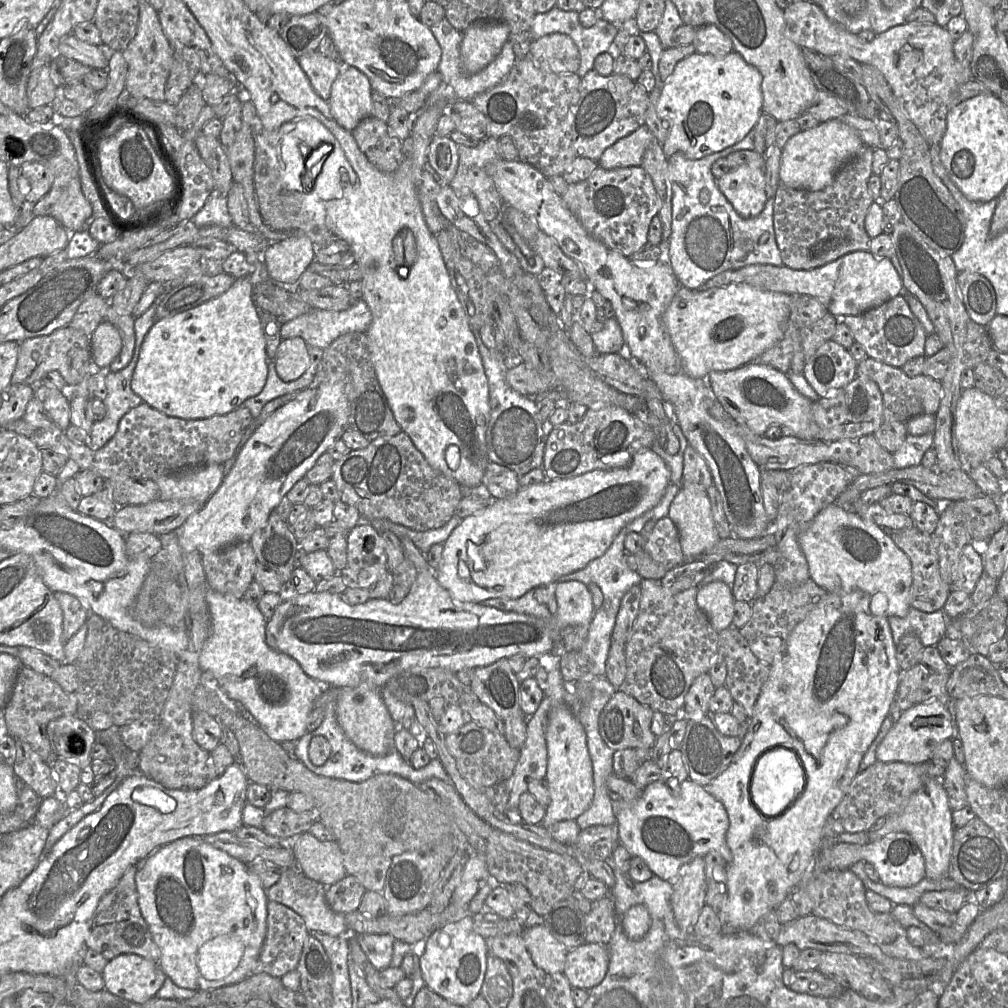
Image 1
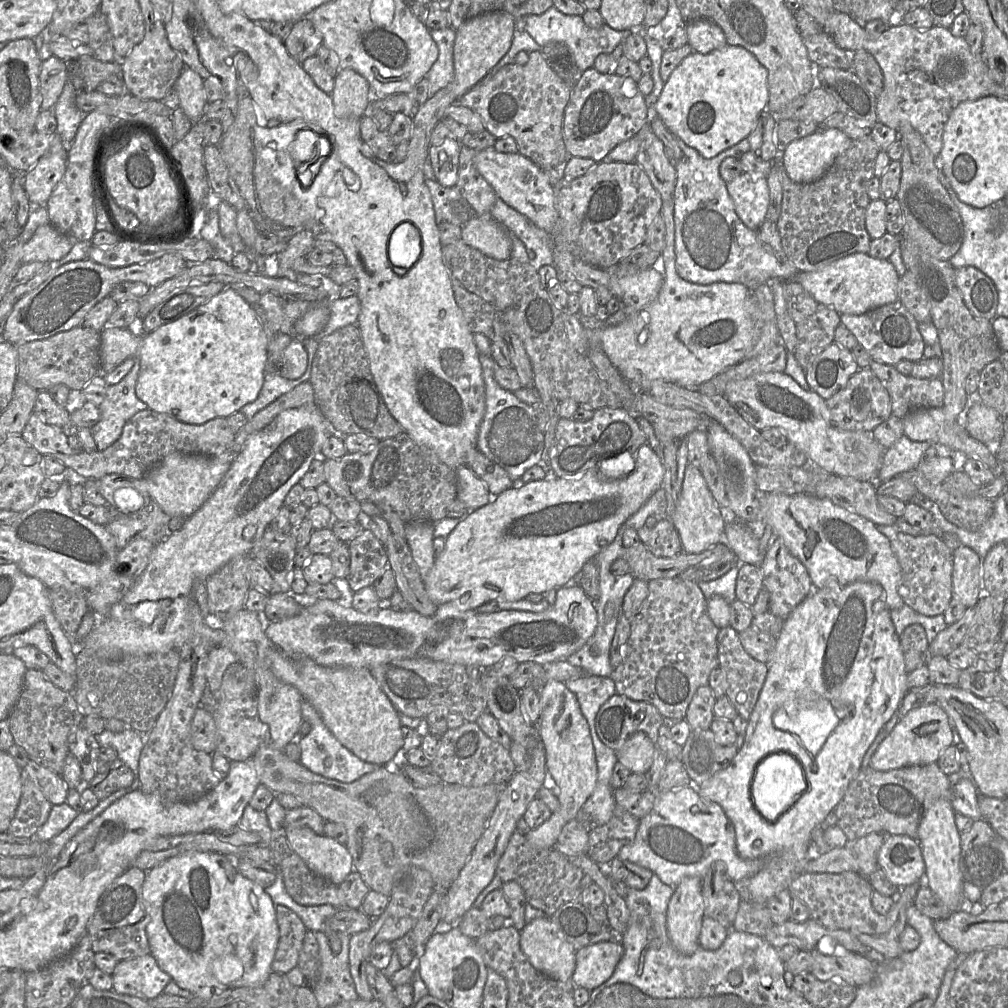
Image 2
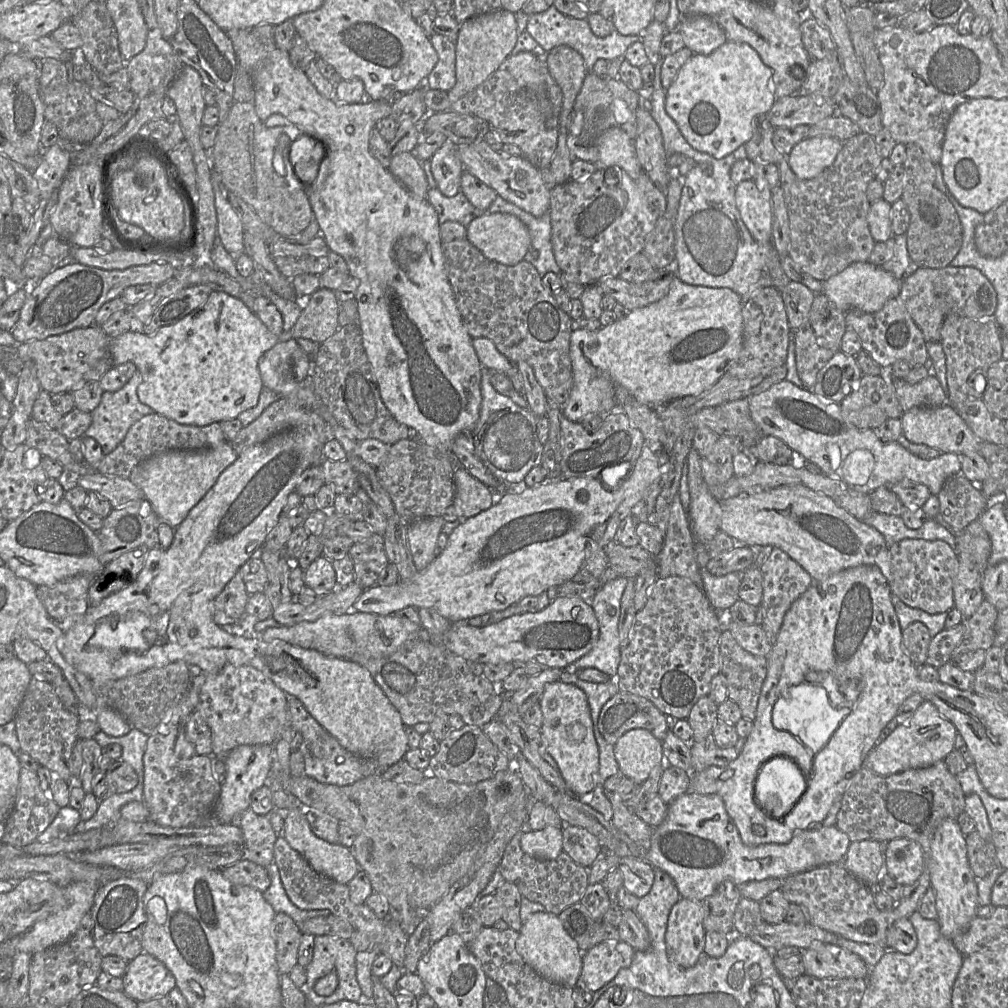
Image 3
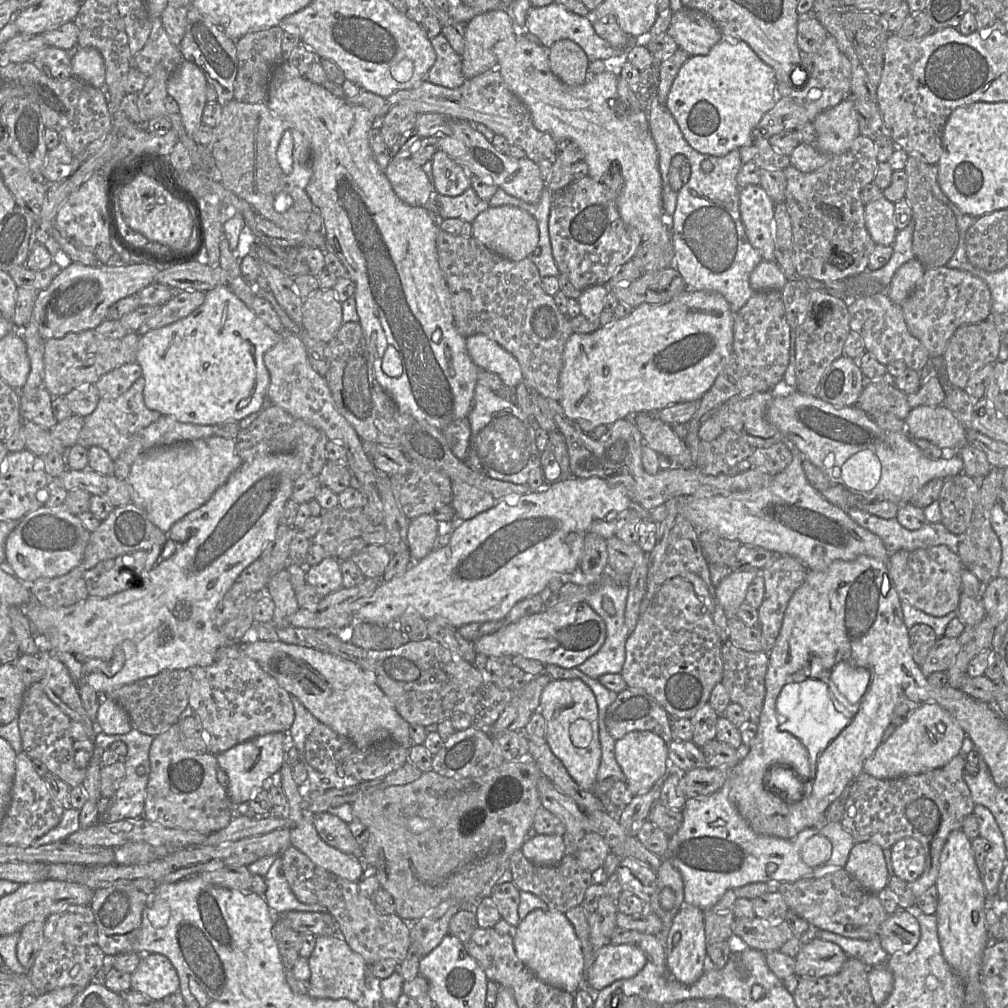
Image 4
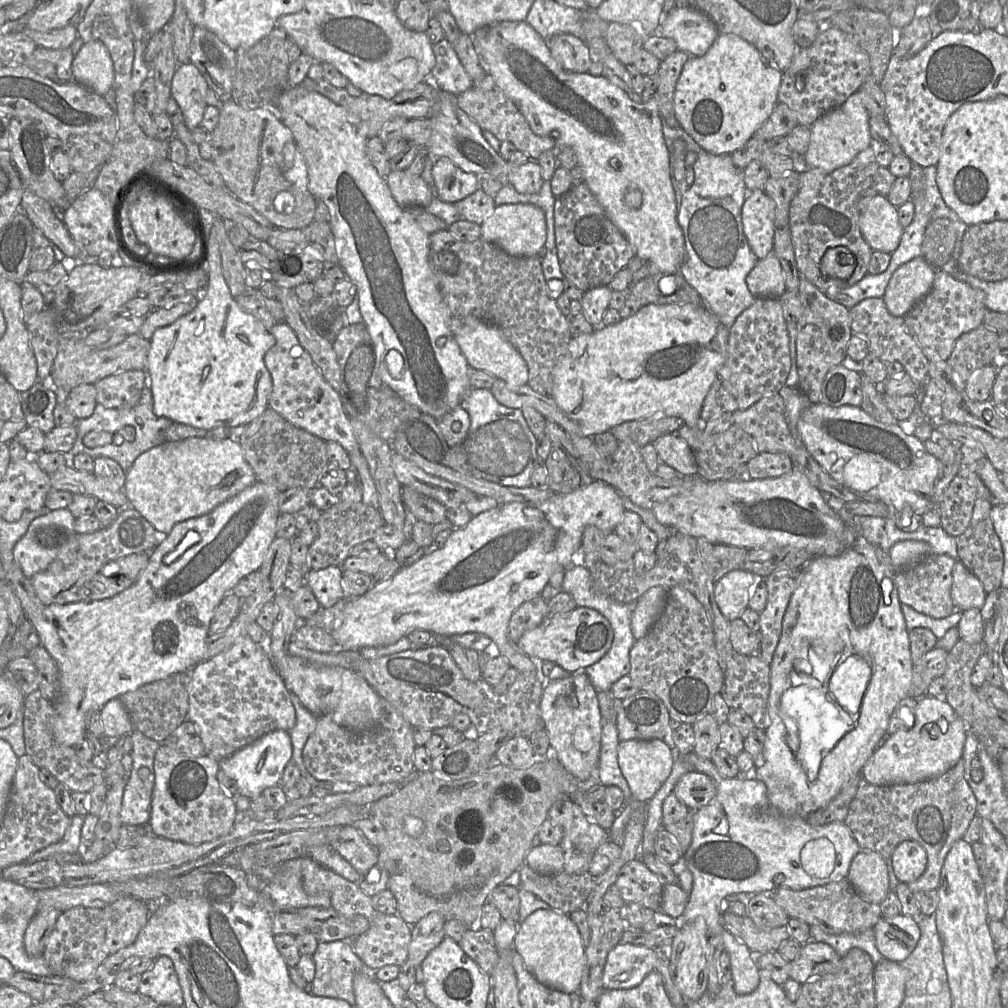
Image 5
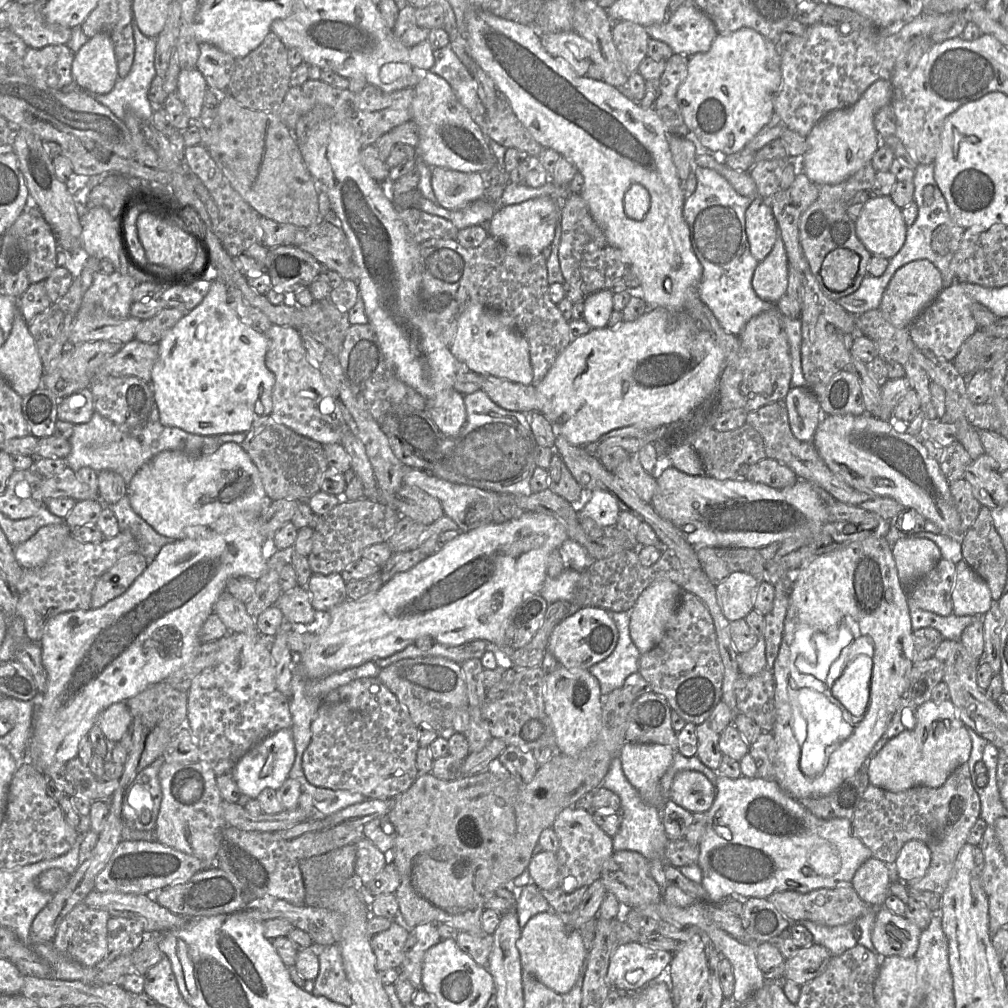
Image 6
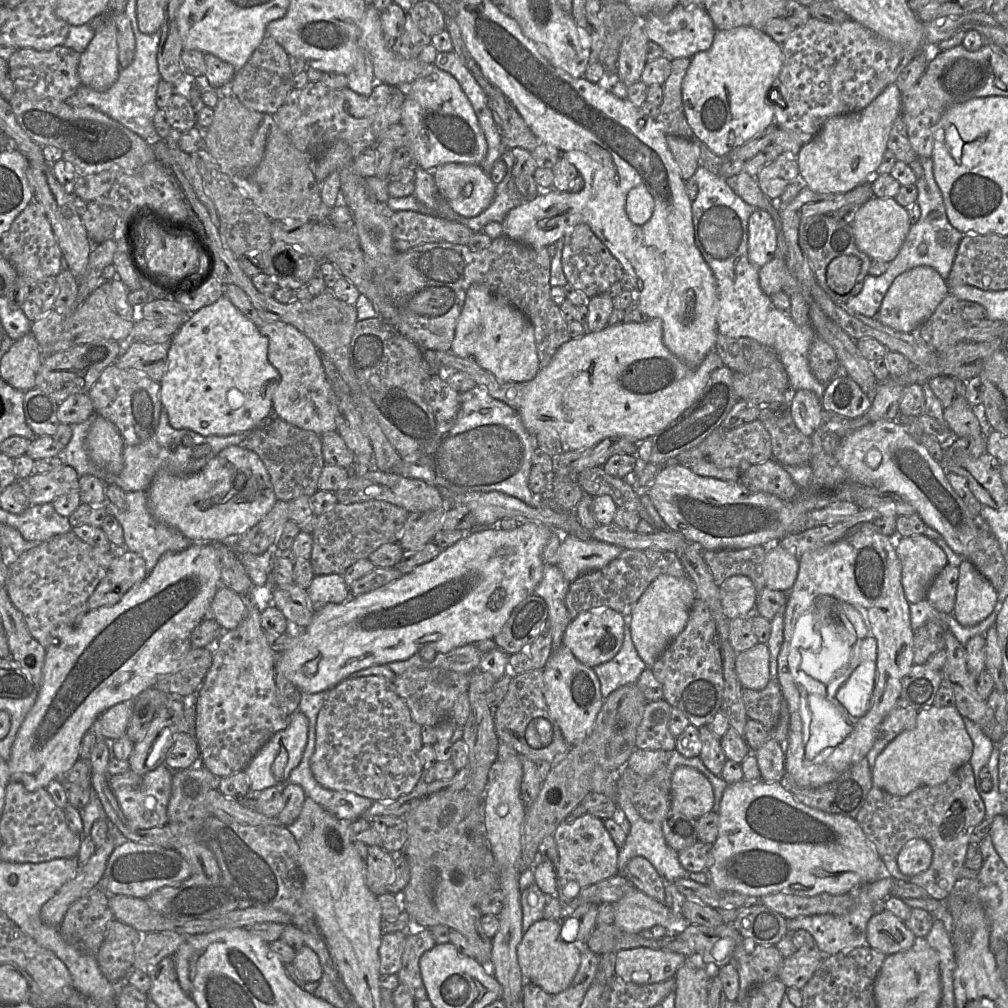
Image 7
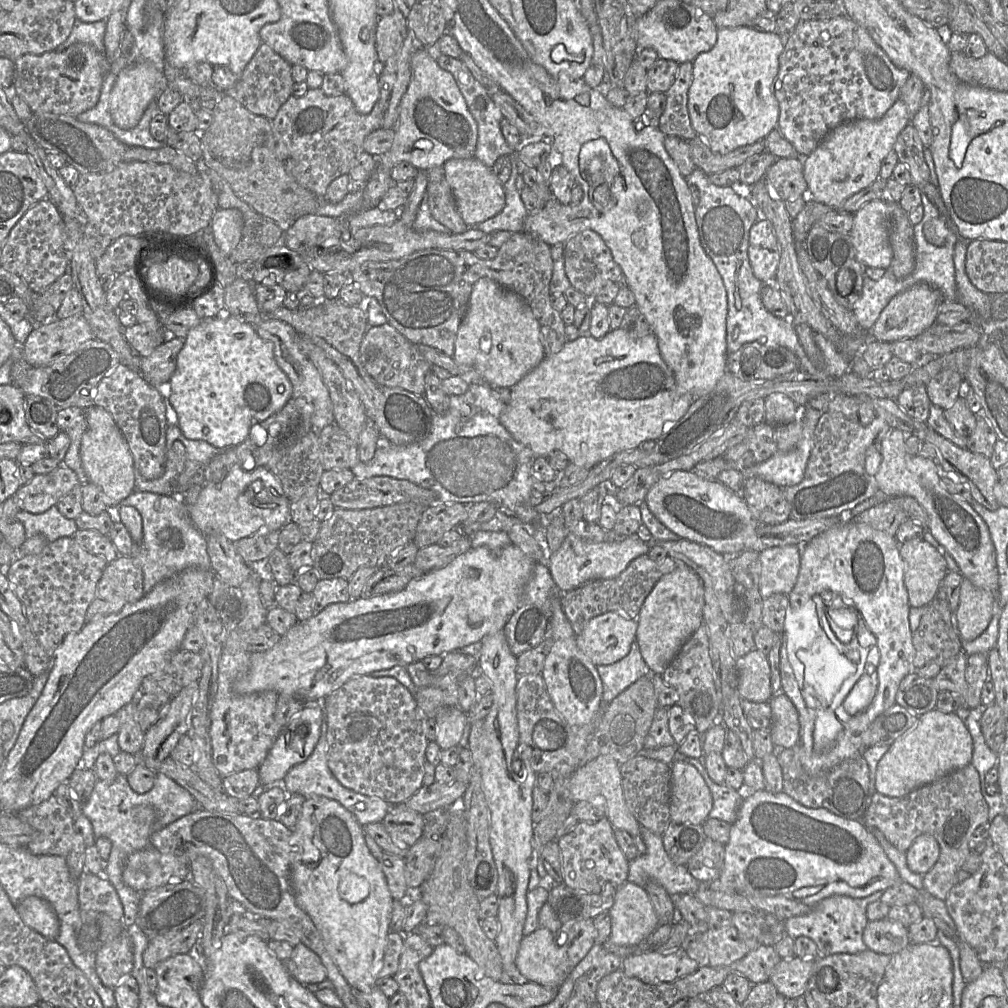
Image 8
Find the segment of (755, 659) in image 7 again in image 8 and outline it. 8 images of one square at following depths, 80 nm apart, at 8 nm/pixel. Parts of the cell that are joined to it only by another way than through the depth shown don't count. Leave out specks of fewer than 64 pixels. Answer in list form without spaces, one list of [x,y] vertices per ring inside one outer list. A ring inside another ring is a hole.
[[[757,648],[736,659],[738,691],[751,702],[768,702],[773,697],[768,656]]]

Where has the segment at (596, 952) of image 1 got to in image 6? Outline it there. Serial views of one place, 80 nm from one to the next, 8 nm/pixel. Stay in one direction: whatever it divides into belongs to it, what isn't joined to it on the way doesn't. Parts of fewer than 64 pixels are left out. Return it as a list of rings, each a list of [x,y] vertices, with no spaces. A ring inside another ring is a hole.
[[[639,942],[620,944],[611,956],[607,977],[614,990],[636,991],[651,980],[664,977],[672,959],[672,952],[647,947]],[[631,969],[643,972],[636,983],[625,979]]]

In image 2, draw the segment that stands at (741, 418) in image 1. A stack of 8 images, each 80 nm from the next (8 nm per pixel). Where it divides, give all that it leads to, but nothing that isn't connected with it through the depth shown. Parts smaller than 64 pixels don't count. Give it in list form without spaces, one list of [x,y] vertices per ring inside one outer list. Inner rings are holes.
[[[783,372],[758,373],[742,380],[731,381],[723,397],[729,404],[758,431],[775,427],[787,437],[788,442],[802,451],[809,462],[832,475],[850,477],[866,482],[875,482],[882,466],[886,451],[868,431],[846,431],[833,425],[826,401],[817,393],[802,389],[791,377]]]

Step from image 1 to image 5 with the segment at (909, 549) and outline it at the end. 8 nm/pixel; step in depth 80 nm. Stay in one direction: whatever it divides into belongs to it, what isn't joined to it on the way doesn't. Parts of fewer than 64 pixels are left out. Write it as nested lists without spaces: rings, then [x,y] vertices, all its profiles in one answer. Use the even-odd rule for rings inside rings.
[[[931,553],[919,562],[895,571],[894,581],[901,604],[907,604],[916,611],[933,618],[945,618],[954,612],[951,598],[952,571],[956,560],[946,554]]]

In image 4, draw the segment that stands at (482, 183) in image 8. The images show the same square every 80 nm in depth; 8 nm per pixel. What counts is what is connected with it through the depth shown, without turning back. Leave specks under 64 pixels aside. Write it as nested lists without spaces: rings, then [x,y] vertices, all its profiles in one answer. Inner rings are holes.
[[[437,150],[432,157],[432,174],[436,192],[456,197],[471,185],[471,175],[445,152]]]

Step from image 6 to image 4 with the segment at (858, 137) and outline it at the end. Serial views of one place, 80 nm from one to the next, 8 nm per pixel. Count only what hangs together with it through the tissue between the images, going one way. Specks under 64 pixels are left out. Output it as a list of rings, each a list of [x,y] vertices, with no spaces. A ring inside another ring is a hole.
[[[850,97],[820,112],[813,123],[817,135],[816,148],[830,156],[847,151],[861,135],[855,105]]]

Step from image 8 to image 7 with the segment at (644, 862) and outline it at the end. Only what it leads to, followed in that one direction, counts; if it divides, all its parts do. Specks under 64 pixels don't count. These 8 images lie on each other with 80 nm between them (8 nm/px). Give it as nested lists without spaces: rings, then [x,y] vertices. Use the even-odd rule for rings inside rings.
[[[620,778],[618,779],[617,804],[619,815],[625,818],[630,824],[630,830],[627,833],[625,844],[619,848],[618,869],[620,874],[625,876],[625,869],[630,859],[635,856],[641,856],[655,867],[663,879],[671,883],[680,878],[690,878],[700,884],[710,884],[707,872],[689,872],[681,865],[678,859],[678,852],[668,846],[665,841],[662,825],[660,823],[646,821],[638,814],[625,789],[621,786]]]

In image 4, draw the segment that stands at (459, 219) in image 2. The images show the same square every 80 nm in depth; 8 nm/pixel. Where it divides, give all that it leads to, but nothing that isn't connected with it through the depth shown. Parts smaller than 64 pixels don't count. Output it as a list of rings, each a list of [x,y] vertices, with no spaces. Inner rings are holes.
[[[471,187],[456,197],[444,196],[437,192],[433,195],[432,192],[433,200],[438,206],[437,215],[440,220],[458,218],[472,223],[481,212],[490,208],[489,202],[479,198]]]

